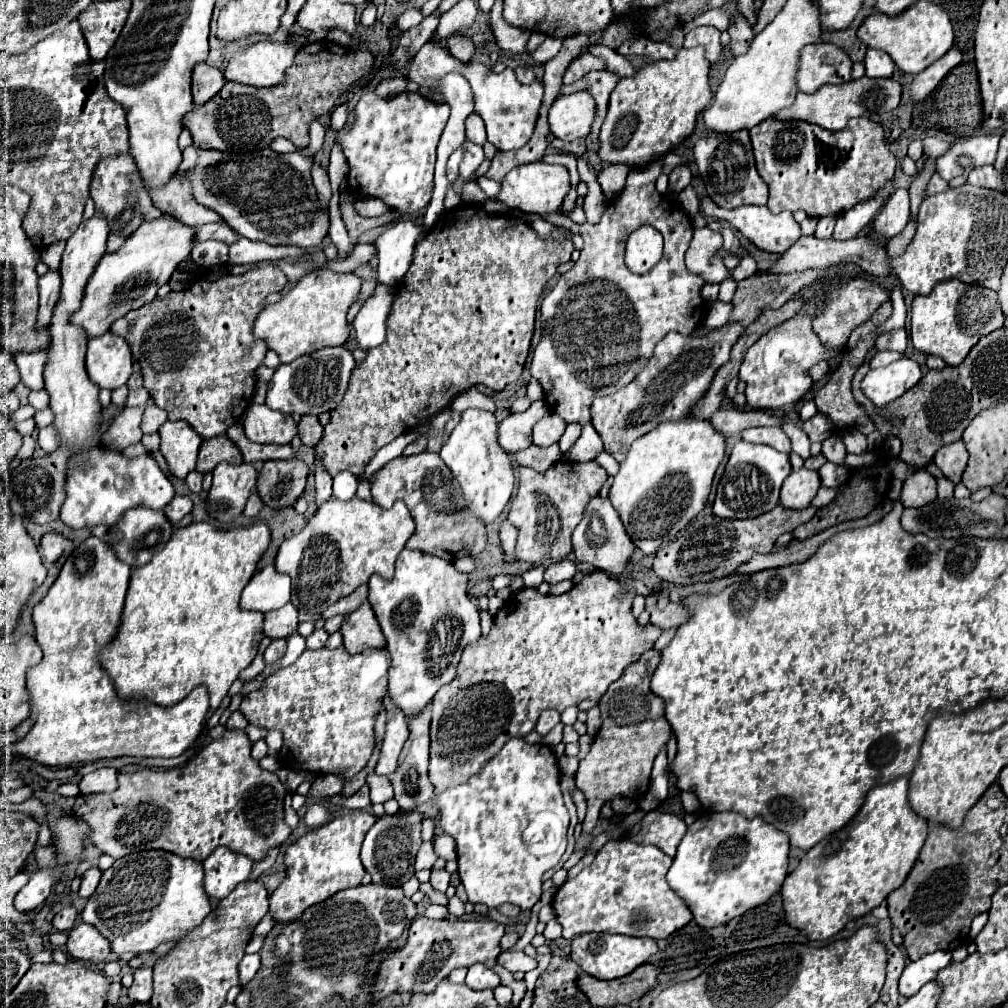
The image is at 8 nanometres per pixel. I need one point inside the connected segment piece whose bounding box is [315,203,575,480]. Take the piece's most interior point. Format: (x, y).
(464, 315)

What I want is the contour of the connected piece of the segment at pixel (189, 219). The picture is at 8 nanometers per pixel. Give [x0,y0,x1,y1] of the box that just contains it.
[151,172,221,228]

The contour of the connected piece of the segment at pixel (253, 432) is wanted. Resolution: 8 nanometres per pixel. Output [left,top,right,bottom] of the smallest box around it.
[243,404,297,444]

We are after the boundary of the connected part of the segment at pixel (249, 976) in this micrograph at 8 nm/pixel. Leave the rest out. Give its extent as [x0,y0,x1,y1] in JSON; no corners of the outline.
[239,954,261,986]

